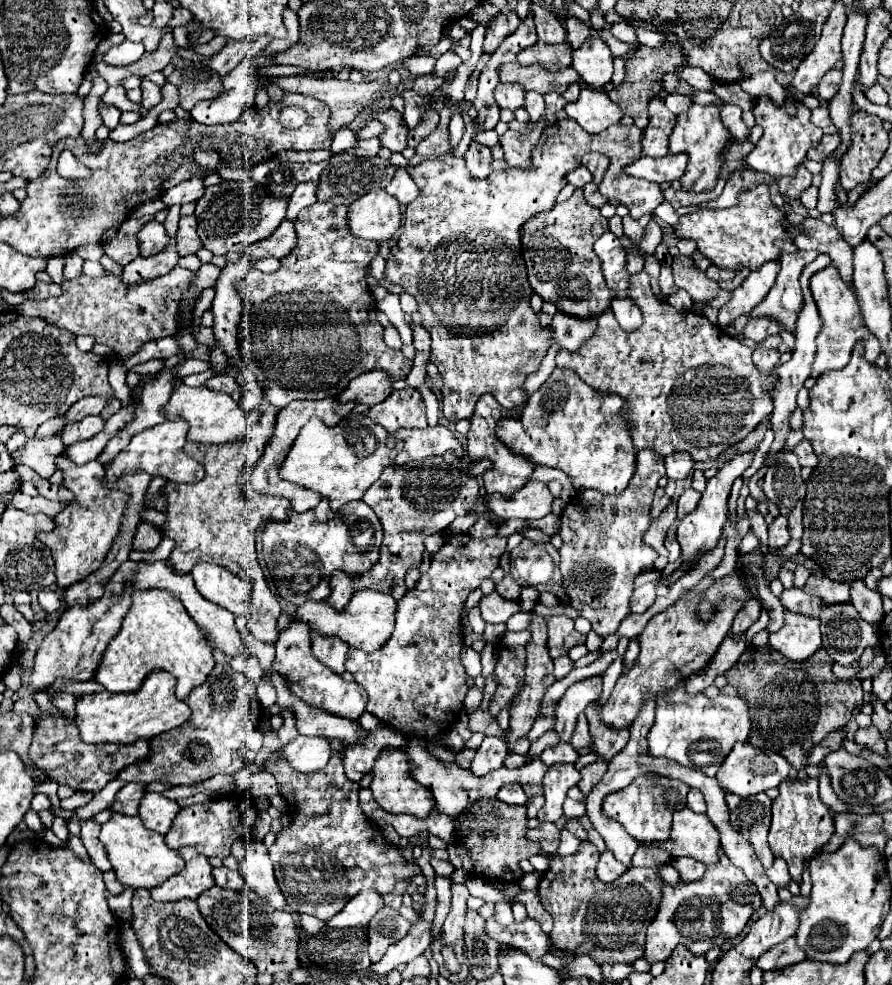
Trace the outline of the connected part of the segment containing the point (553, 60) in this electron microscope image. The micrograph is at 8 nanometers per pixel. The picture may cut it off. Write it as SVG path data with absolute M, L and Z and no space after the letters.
M534 43L532 47L520 51L518 59L516 59L520 65L534 65L534 63L540 63L546 71L560 71L560 69L566 69L570 67L572 63L572 49L566 45L566 43L560 43L560 45L548 45L548 43Z

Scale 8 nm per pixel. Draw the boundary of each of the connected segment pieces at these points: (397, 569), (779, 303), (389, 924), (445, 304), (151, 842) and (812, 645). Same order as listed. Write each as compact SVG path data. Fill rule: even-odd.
M424 459L408 463L408 467L386 467L384 475L380 475L362 497L362 501L374 509L384 529L380 561L372 571L358 579L350 579L342 571L336 571L330 583L332 595L326 601L340 611L358 589L374 589L388 593L394 599L402 599L406 593L404 575L408 569L420 565L424 539L432 533L444 531L456 517L466 515L470 507L478 503L478 489L480 487L472 475L464 475L464 471L458 469L446 469L444 459Z
M798 251L788 253L782 259L782 269L772 291L764 297L764 301L748 315L742 315L732 324L737 332L742 333L748 319L766 317L776 321L784 331L794 333L798 313L804 305L802 289L800 289L800 273L802 269L816 259L816 251Z
M384 905L372 919L368 925L368 951L370 951L370 959L380 961L384 951L398 943L406 933L410 931L410 923L392 907Z
M566 119L556 121L554 125L548 125L542 131L540 143L532 151L532 169L510 167L506 171L492 171L488 179L476 181L471 178L464 158L448 153L444 157L424 161L410 171L410 177L420 189L420 197L416 197L406 207L406 223L398 239L400 251L386 261L386 279L402 285L404 291L410 293L422 307L422 327L426 331L432 331L430 361L438 367L438 371L444 377L444 387L440 389L442 413L450 423L470 419L476 401L486 393L490 393L506 409L514 409L524 401L522 385L530 373L538 371L550 347L550 331L540 331L538 317L530 309L532 289L522 259L520 229L528 219L554 207L556 195L566 185L564 175L580 167L582 155L588 151L600 151L610 157L610 169L604 177L604 183L600 185L602 195L610 195L610 199L618 199L622 205L630 207L632 219L640 219L646 213L654 213L654 209L664 201L662 189L656 183L630 177L624 171L628 163L642 157L640 135L642 131L634 125L614 125L602 131L600 135L588 135L578 123Z
M114 813L110 821L102 825L100 841L104 843L116 879L130 889L154 889L164 883L168 877L176 875L184 867L184 859L180 859L178 851L166 847L164 837L144 827L140 817L128 817Z
M784 611L784 625L776 633L770 633L770 645L776 647L784 657L788 657L792 661L808 661L822 645L820 619L810 617L810 615L798 615L798 613Z

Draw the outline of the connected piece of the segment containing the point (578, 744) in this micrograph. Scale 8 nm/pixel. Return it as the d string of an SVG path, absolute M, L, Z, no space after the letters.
M580 715L580 723L578 723L576 731L574 731L574 741L572 741L572 745L574 745L576 751L580 751L580 749L584 749L584 747L590 745L590 743L588 743L588 721L586 721L584 715Z

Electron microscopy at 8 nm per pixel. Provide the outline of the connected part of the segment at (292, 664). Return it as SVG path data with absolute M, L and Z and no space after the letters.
M292 623L288 631L280 633L280 639L276 643L276 659L272 667L276 667L276 671L288 681L294 695L304 699L306 703L324 707L324 711L332 711L348 719L360 719L360 715L364 713L364 707L368 703L364 687L360 687L358 683L346 683L342 677L328 673L328 669L320 661L316 661L310 649L308 627L304 627L304 623Z

